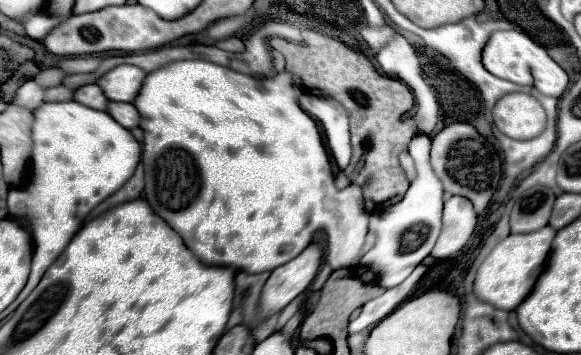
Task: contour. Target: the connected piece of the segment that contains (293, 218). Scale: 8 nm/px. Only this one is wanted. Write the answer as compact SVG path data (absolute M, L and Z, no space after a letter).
M193 59L193 61L173 61L157 71L151 71L147 79L143 81L143 87L135 99L135 107L141 115L139 127L145 131L145 141L143 141L143 165L145 165L145 199L149 201L151 209L173 227L185 245L203 261L205 265L223 265L223 267L235 267L239 271L247 273L263 273L263 271L273 271L279 265L285 265L287 261L295 259L313 239L313 233L317 229L327 231L327 265L333 269L343 269L351 267L361 261L361 249L369 231L369 215L365 211L363 195L359 187L349 185L347 189L337 189L332 169L329 153L325 147L321 133L317 129L317 123L301 111L297 105L297 97L291 91L293 85L285 85L275 77L269 79L255 79L251 75L243 75L237 71L231 71L227 67L215 65L211 61L203 59Z

